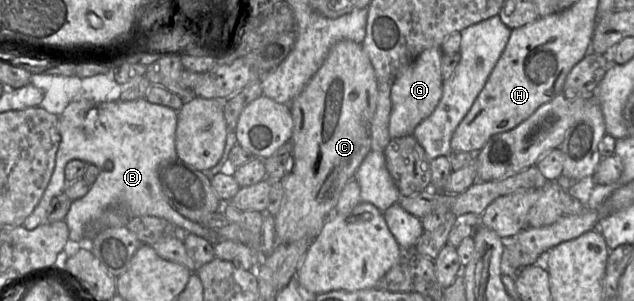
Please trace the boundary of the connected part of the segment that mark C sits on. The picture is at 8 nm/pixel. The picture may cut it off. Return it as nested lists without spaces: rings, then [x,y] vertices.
[[[351,40],[336,42],[323,64],[302,92],[289,104],[294,121],[292,171],[281,179],[283,197],[274,216],[276,245],[315,238],[325,221],[334,213],[345,185],[352,179],[371,152],[371,124],[378,98],[378,84],[372,63],[361,43]]]

